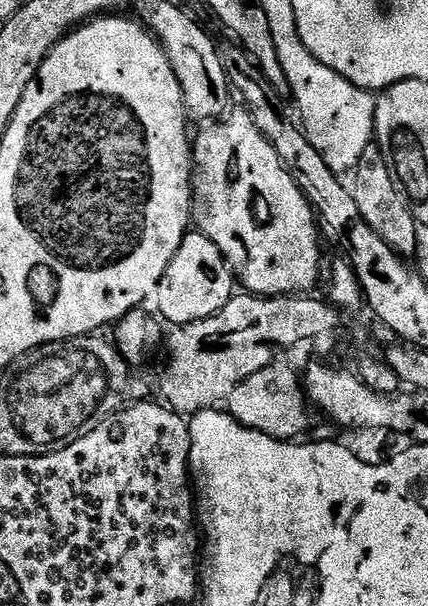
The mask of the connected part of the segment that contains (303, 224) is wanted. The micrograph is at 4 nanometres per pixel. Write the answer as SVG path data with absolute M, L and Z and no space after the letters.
M231 110L221 121L213 125L206 125L202 132L199 133L198 139L192 143L192 219L196 224L197 230L210 238L220 249L222 256L226 258L226 263L237 282L242 283L247 292L256 296L297 296L299 293L309 292L309 287L314 287L318 283L318 270L322 267L322 247L318 244L318 231L320 235L320 223L316 218L316 212L306 199L305 193L296 185L296 181L286 171L286 166L276 157L276 149L256 129L252 117L247 115L245 110Z

